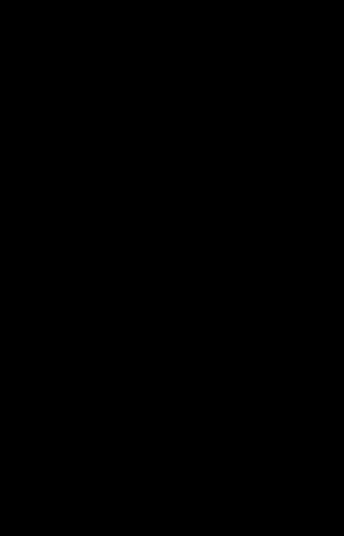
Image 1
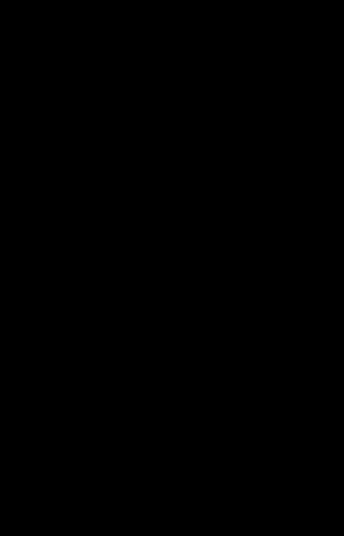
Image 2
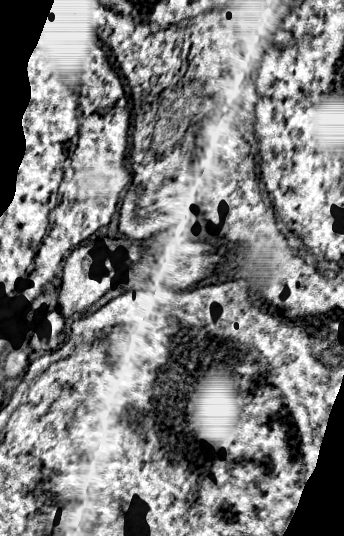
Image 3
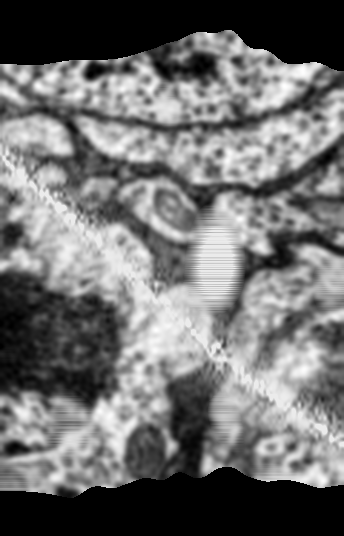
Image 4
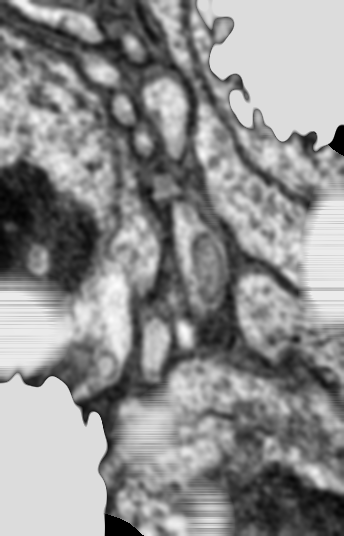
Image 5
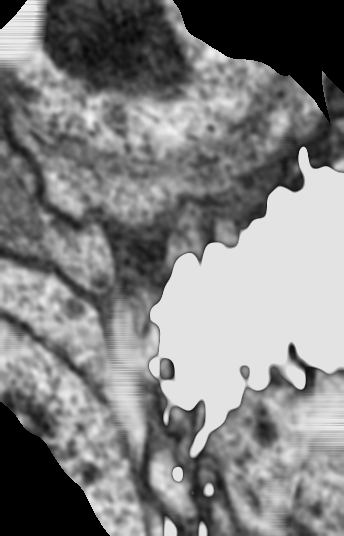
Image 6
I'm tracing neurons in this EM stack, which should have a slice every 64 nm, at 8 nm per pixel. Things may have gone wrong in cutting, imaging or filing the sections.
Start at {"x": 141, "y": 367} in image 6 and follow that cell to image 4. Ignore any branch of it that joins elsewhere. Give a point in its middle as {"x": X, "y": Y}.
{"x": 141, "y": 195}

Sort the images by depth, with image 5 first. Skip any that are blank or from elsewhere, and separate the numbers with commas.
5, 4, 6, 3

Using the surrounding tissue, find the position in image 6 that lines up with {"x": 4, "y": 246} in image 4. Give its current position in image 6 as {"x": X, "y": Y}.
{"x": 278, "y": 426}

